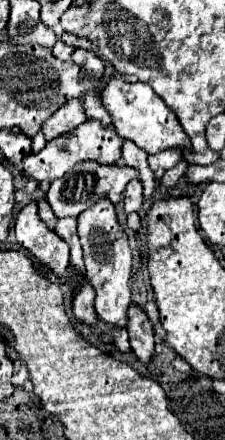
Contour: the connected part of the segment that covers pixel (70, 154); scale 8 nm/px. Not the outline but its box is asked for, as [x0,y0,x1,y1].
[22,120,122,182]

